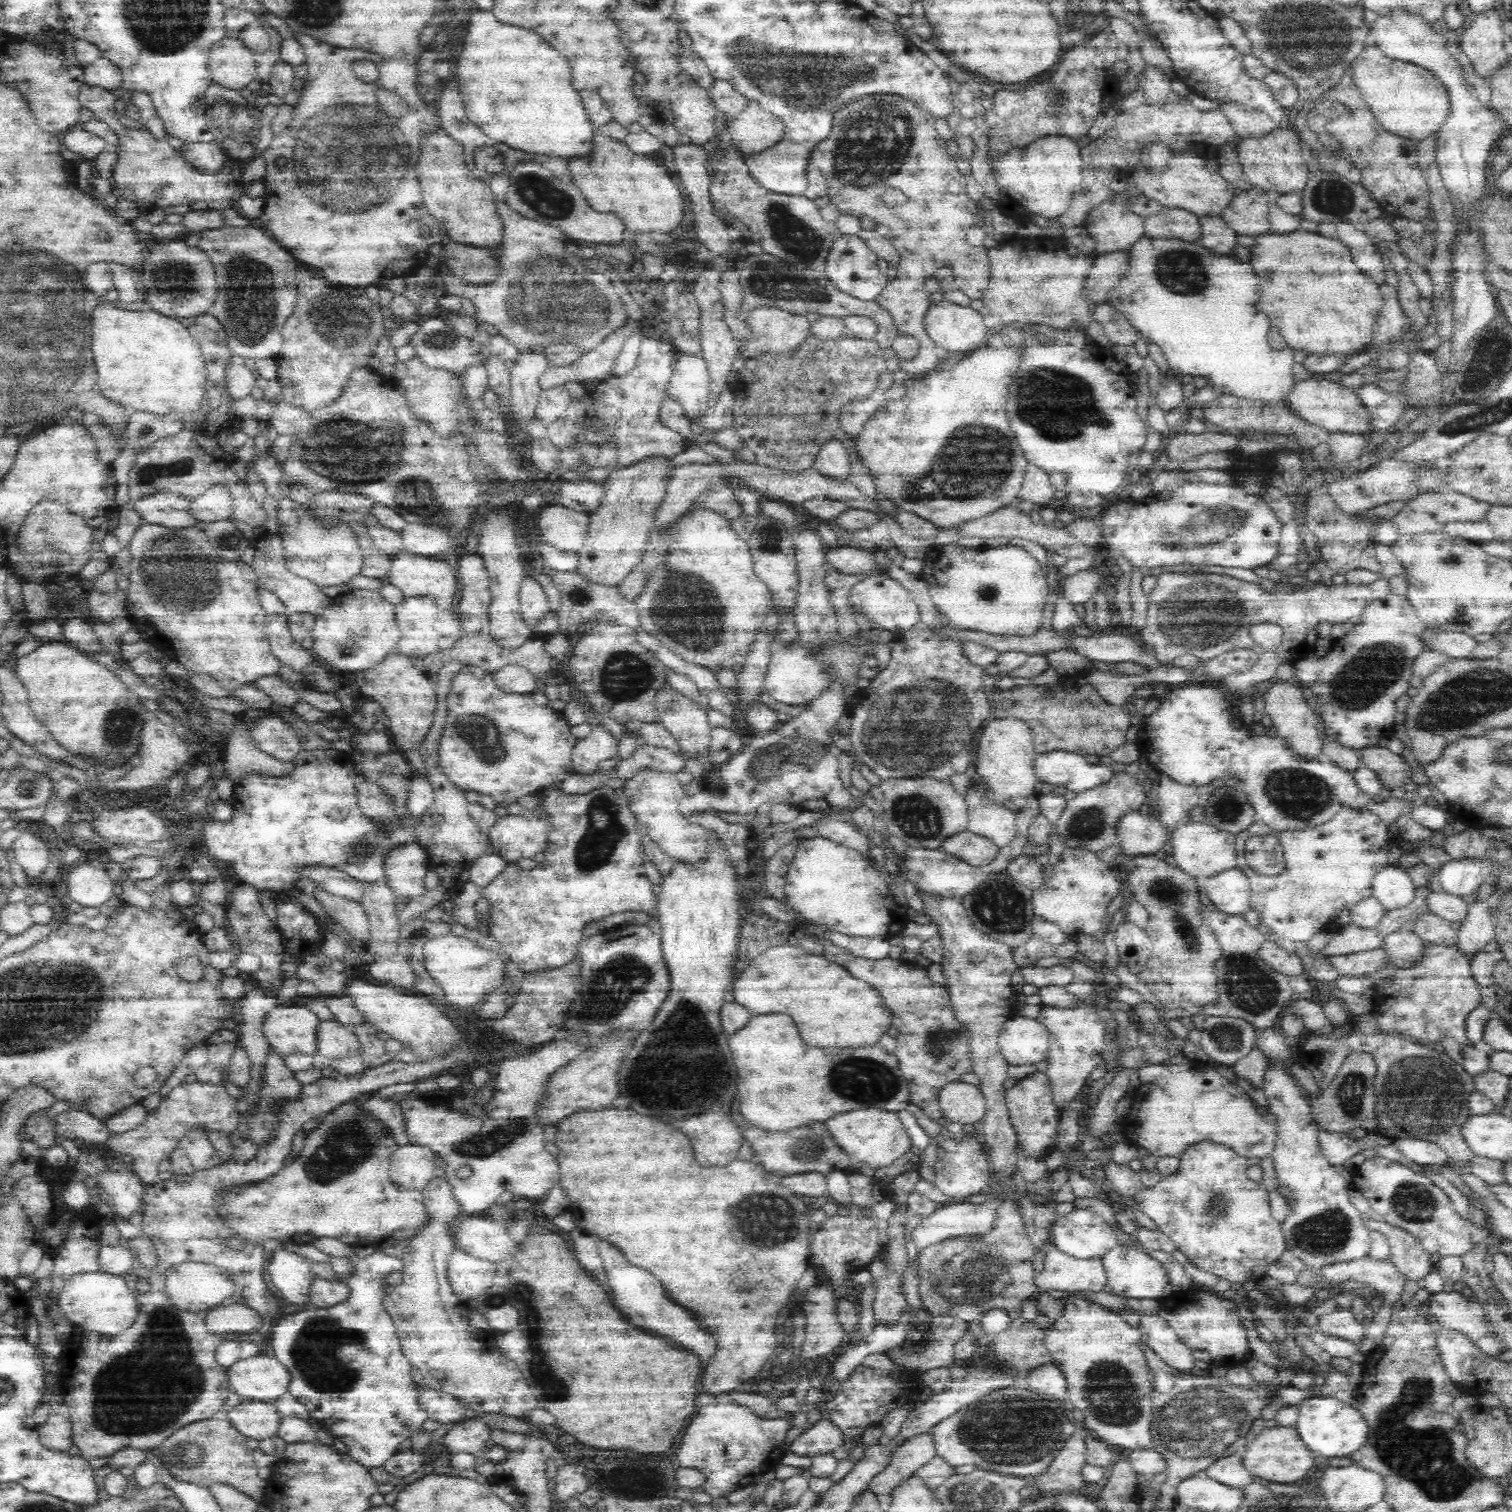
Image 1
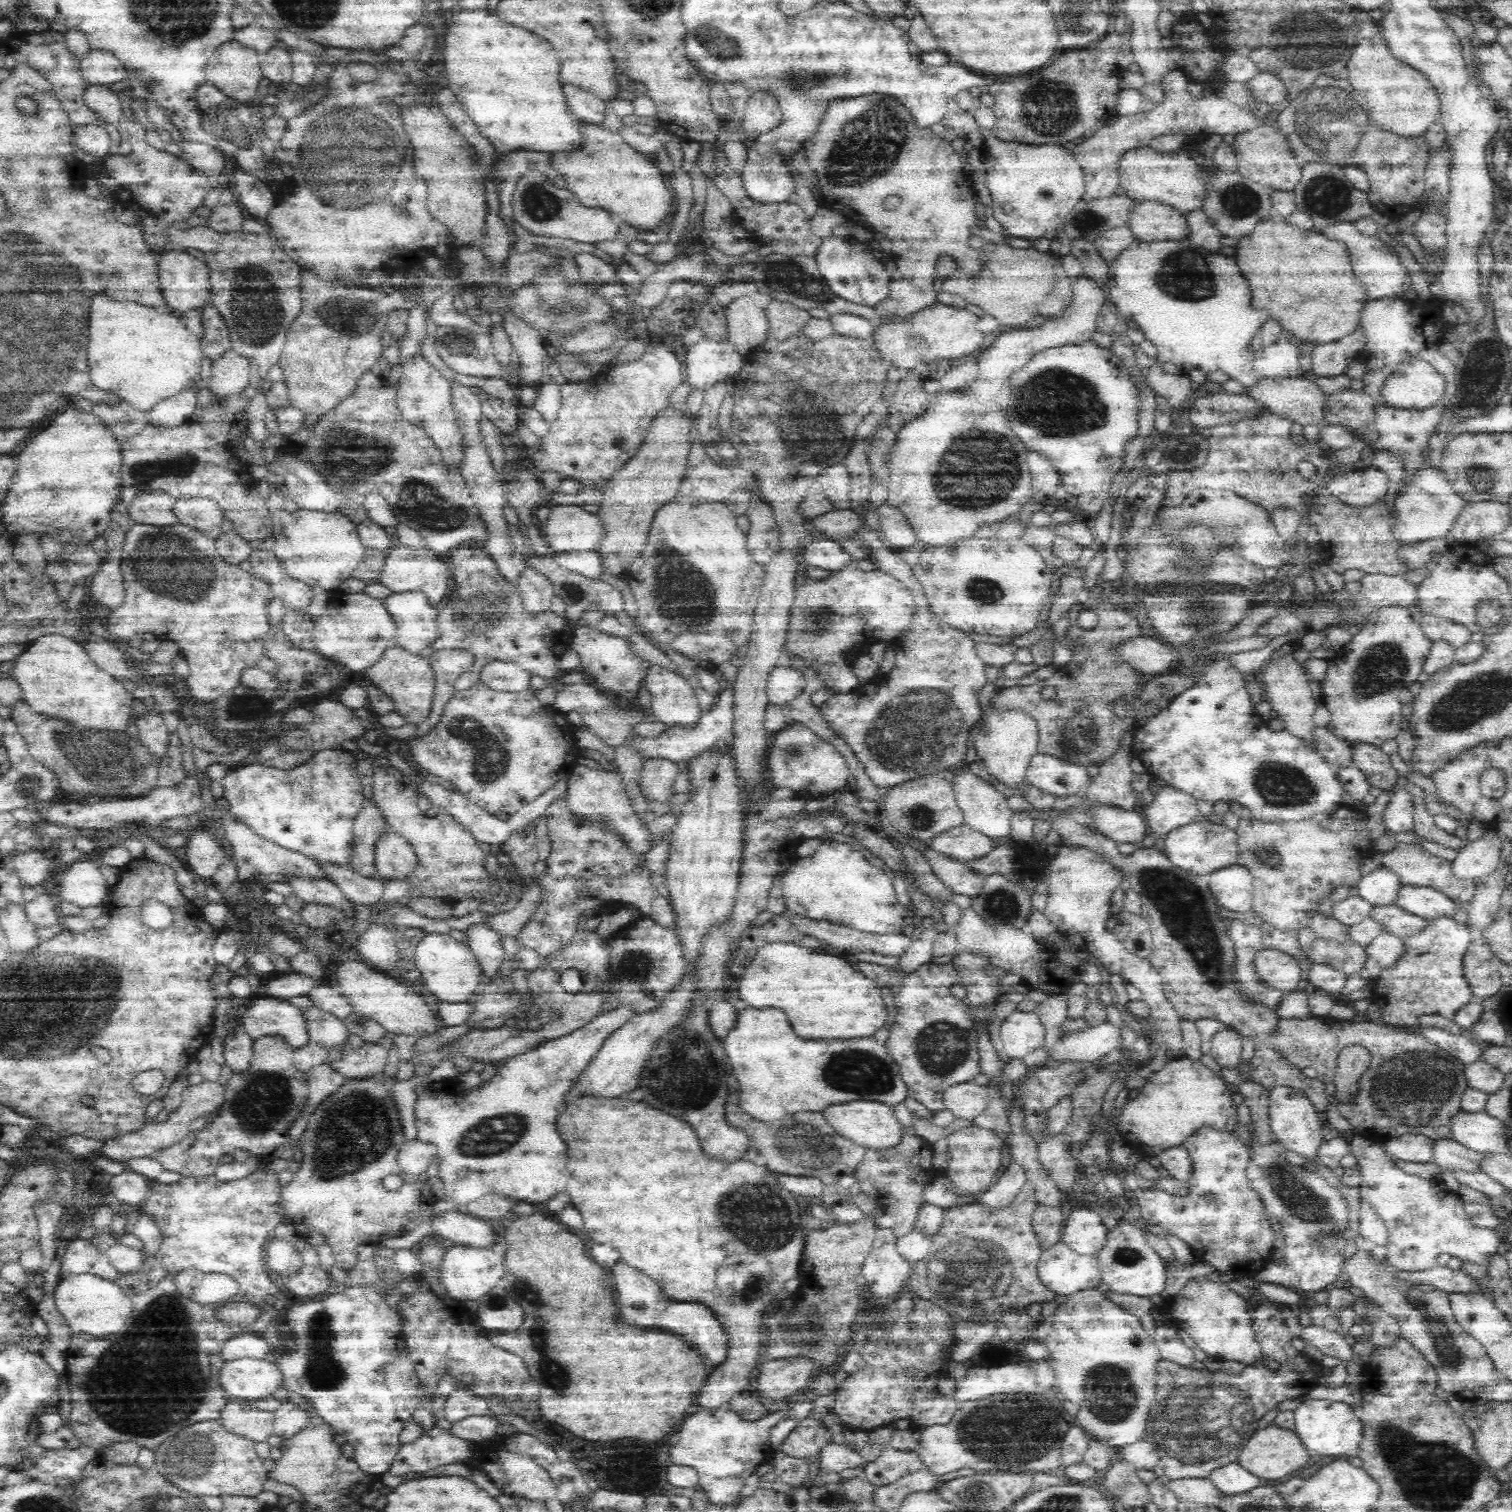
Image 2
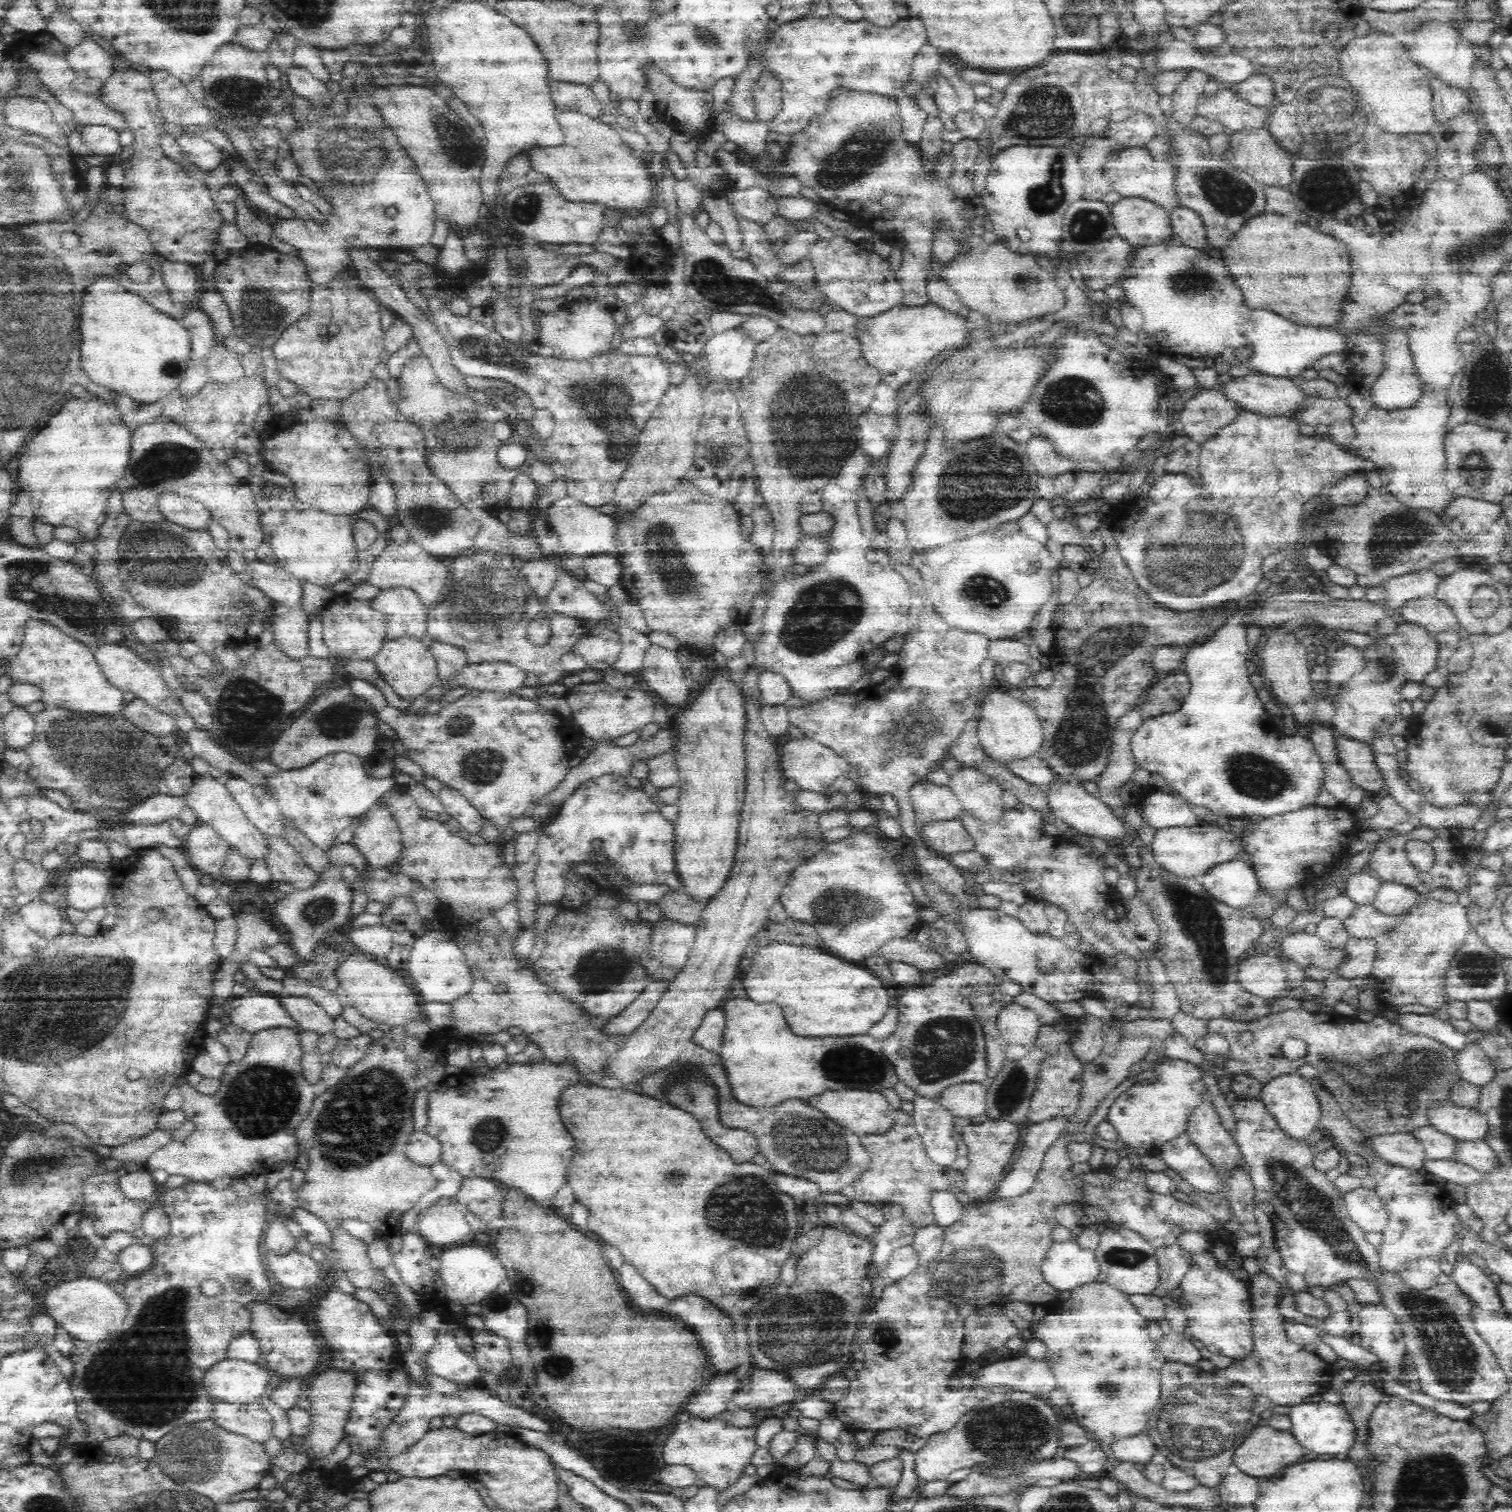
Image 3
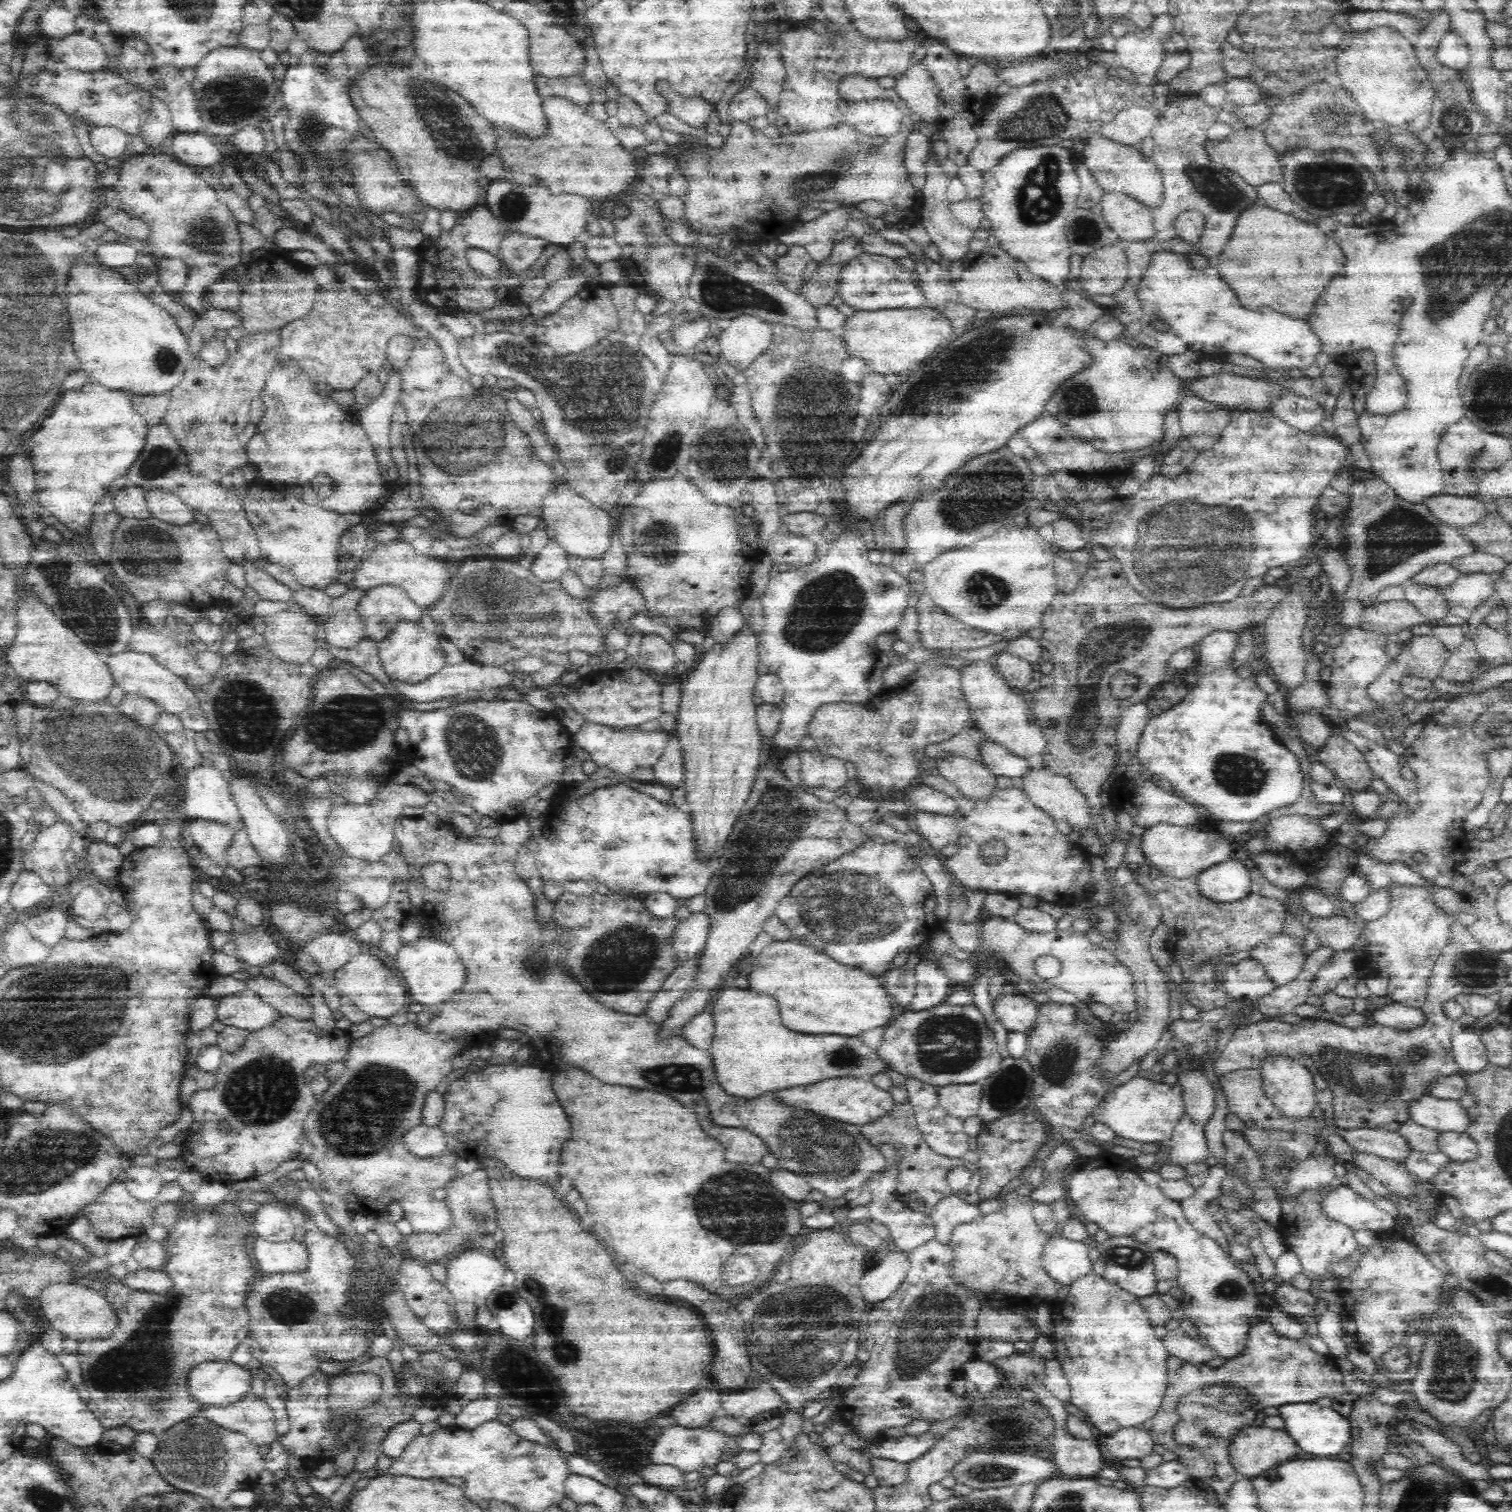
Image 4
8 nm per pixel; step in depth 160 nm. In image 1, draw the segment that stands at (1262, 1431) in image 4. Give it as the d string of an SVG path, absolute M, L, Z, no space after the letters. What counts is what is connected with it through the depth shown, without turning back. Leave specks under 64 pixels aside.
M1276 1424L1251 1439L1250 1444L1247 1444L1244 1449L1242 1462L1255 1480L1261 1482L1270 1480L1270 1482L1292 1485L1300 1478L1304 1478L1308 1470L1314 1470L1312 1468L1314 1458L1317 1457L1306 1448L1294 1426L1287 1427Z

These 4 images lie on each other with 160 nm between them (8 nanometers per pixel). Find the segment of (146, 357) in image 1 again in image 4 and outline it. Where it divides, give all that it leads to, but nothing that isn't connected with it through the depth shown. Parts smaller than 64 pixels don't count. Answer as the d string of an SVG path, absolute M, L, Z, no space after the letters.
M76 257L74 264L70 266L70 274L66 280L66 310L68 318L70 318L70 332L72 332L72 346L78 361L80 362L79 369L87 374L88 379L93 379L104 386L104 388L126 388L124 391L134 392L134 394L162 394L170 392L184 376L186 367L192 360L192 353L190 352L188 339L177 325L175 318L170 315L166 309L158 307L153 300L146 298L138 286L126 282L126 278L121 272L114 272L114 270L106 270L106 268L96 268L88 262L84 262L82 257Z

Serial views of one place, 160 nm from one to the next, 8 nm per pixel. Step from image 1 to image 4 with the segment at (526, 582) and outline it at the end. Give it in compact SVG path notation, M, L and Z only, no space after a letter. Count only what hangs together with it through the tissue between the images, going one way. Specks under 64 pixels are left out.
M549 540L530 570L542 583L559 580L569 570L569 555L556 540Z

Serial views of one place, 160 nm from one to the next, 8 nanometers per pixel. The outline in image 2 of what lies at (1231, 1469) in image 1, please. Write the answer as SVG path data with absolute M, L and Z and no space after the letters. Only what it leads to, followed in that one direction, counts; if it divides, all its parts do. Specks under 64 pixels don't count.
M1232 1462L1214 1470L1208 1478L1220 1493L1228 1496L1246 1494L1264 1483L1257 1476L1242 1468L1238 1462Z

